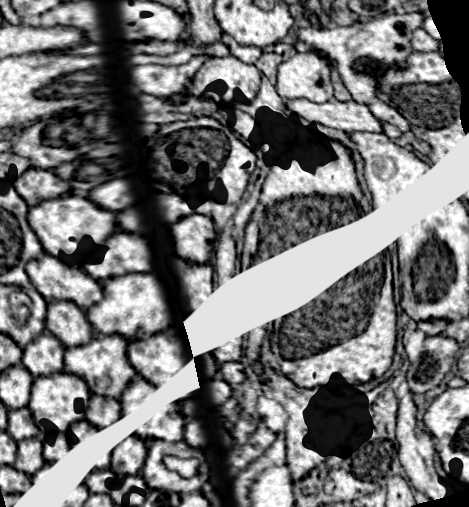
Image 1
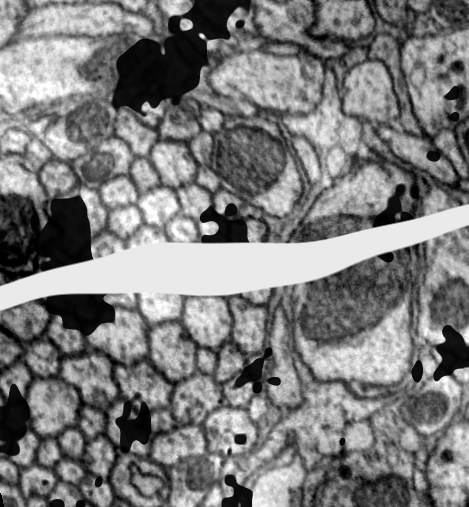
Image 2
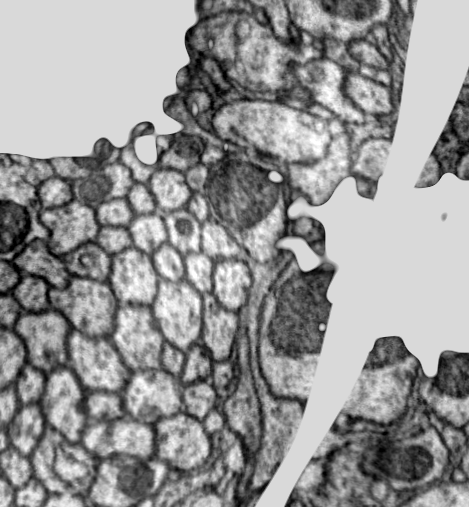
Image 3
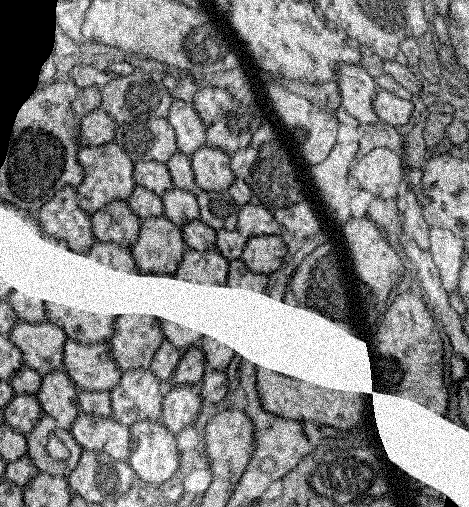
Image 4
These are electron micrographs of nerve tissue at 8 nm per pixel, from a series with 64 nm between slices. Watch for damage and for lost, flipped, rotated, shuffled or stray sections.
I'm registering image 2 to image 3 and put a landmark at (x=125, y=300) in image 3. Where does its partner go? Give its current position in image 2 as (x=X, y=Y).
(x=156, y=322)

